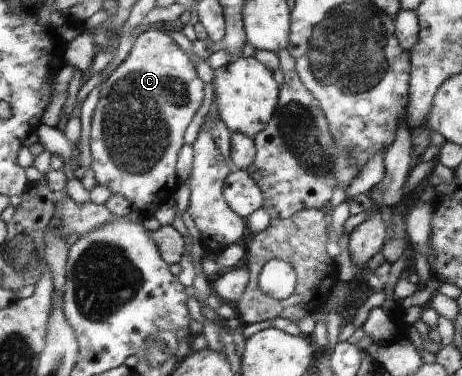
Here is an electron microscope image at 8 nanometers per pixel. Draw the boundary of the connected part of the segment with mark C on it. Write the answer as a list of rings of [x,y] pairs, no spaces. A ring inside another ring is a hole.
[[[151,29],[140,34],[135,40],[134,47],[129,53],[129,56],[124,62],[122,62],[117,69],[102,83],[102,96],[95,110],[92,122],[92,134],[91,134],[91,151],[92,151],[92,169],[95,172],[97,181],[101,185],[108,187],[113,194],[124,195],[131,203],[133,209],[137,210],[139,213],[145,216],[154,216],[156,209],[160,207],[162,201],[168,201],[172,199],[174,191],[178,189],[178,175],[176,175],[176,159],[178,159],[178,151],[182,149],[184,145],[184,131],[186,127],[190,125],[192,117],[196,115],[196,111],[200,109],[202,105],[202,97],[204,97],[204,83],[200,81],[200,77],[196,75],[194,71],[194,65],[192,61],[188,59],[188,55],[170,39],[170,34],[160,33],[159,30]]]

